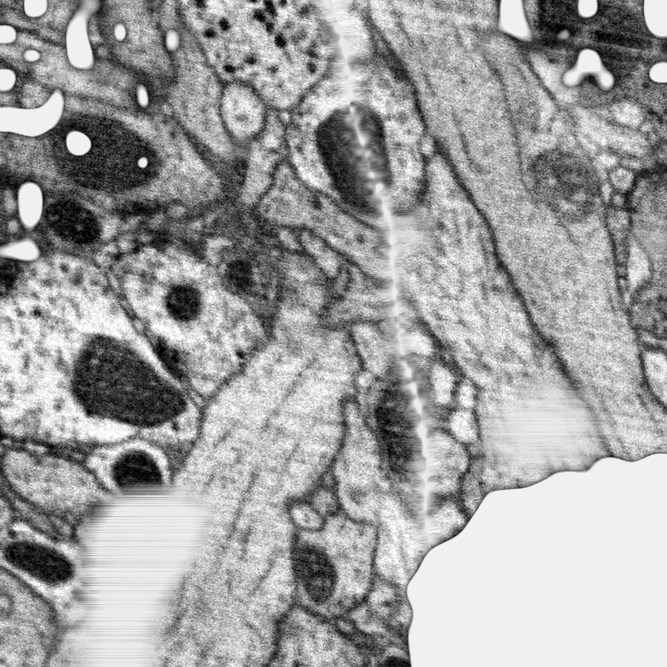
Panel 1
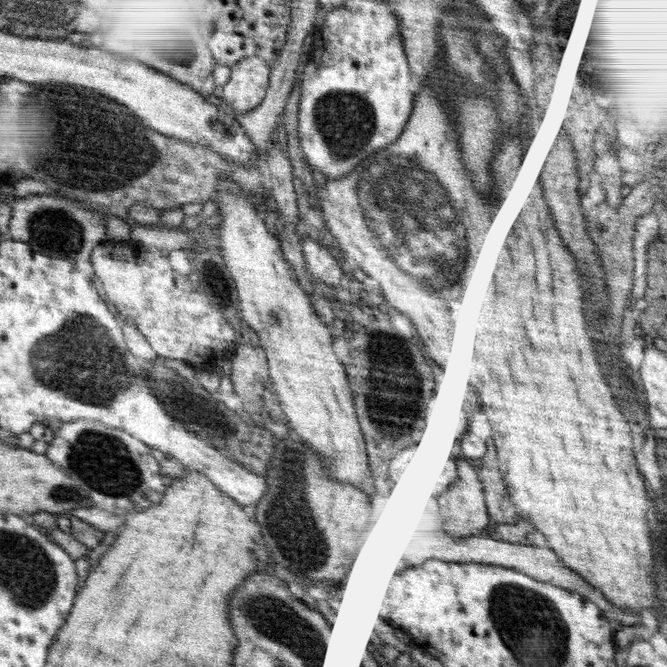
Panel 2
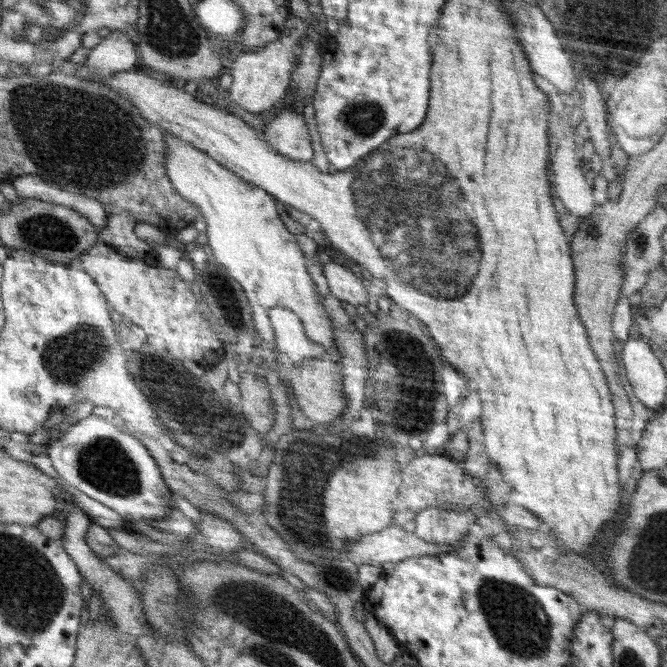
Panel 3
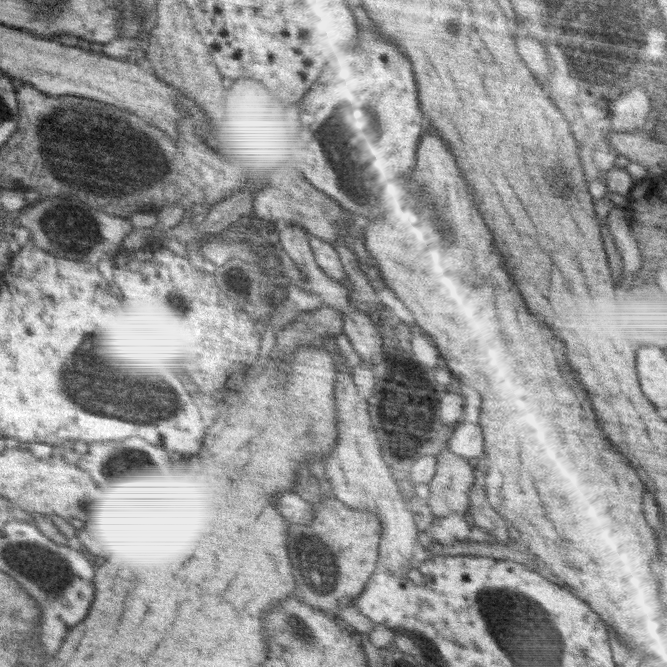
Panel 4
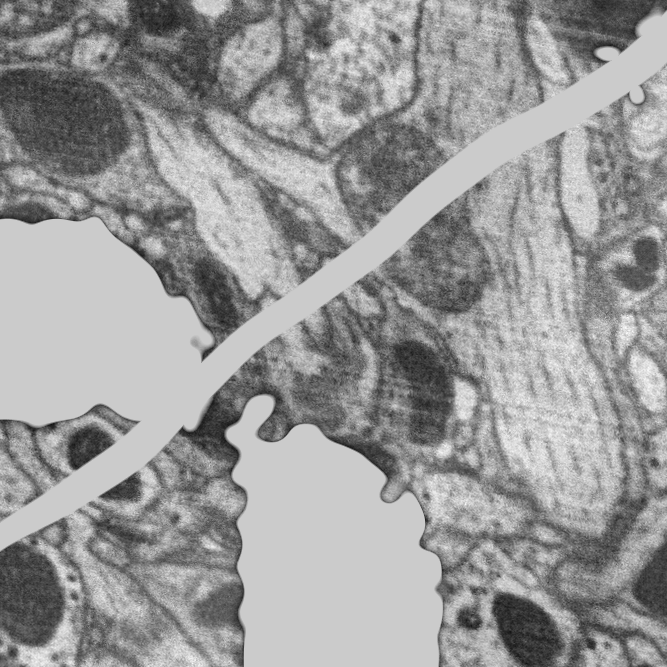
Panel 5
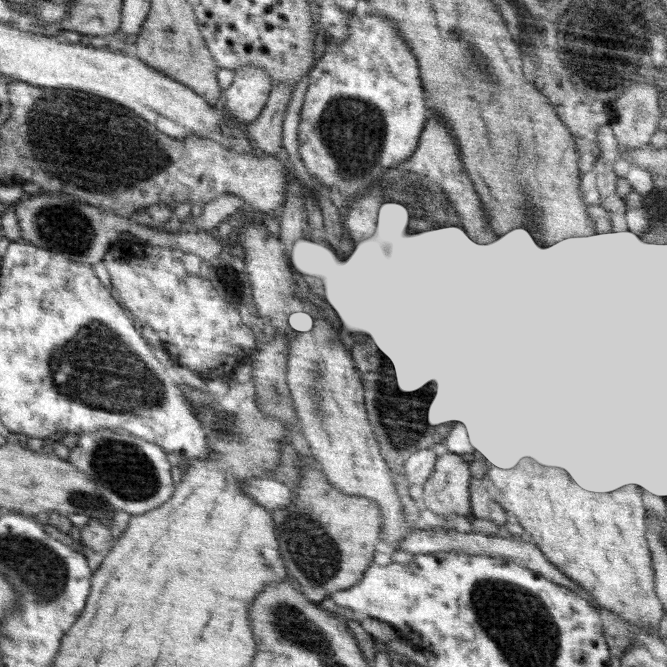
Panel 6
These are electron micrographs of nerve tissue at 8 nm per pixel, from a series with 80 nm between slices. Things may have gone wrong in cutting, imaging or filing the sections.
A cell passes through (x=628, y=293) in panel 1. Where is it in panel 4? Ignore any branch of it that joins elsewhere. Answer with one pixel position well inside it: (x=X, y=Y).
(x=622, y=233)

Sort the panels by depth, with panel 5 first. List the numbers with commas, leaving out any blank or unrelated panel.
5, 3, 2, 6, 4, 1

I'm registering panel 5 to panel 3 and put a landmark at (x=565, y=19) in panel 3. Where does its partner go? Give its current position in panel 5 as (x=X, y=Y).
(x=554, y=4)

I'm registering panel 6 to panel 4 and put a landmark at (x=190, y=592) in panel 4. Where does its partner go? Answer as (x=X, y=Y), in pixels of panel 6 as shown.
(x=187, y=586)

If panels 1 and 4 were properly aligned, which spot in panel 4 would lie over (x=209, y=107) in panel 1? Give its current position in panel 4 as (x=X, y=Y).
(x=211, y=107)

